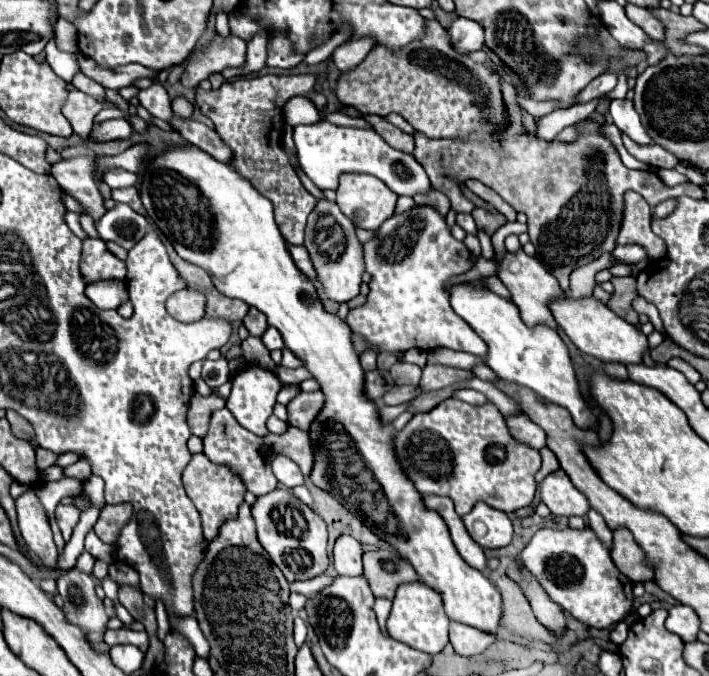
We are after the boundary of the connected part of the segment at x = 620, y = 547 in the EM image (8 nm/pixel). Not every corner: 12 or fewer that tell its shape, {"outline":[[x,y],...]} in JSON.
{"outline":[[628,528],[612,532],[612,560],[632,582],[654,582],[654,566]]}

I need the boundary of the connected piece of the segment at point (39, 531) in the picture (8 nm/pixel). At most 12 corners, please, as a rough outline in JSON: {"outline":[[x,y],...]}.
{"outline":[[28,490],[16,500],[24,542],[44,564],[58,548],[44,508]]}

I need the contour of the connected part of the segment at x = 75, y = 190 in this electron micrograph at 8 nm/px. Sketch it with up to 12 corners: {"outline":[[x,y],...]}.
{"outline":[[94,156],[52,166],[52,176],[98,220],[106,212],[96,188]]}

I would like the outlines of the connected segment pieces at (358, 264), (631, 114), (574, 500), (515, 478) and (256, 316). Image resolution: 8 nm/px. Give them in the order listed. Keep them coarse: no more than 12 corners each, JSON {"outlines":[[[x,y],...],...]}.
{"outlines":[[[336,202],[308,216],[304,246],[330,300],[360,294],[362,244]],[[612,100],[614,124],[640,146],[654,144],[632,100]],[[564,470],[540,482],[540,498],[554,516],[586,516],[586,496]],[[448,398],[396,432],[422,496],[530,506],[540,454],[494,404]],[[250,308],[244,326],[252,336],[262,336],[268,328],[264,314]]]}

